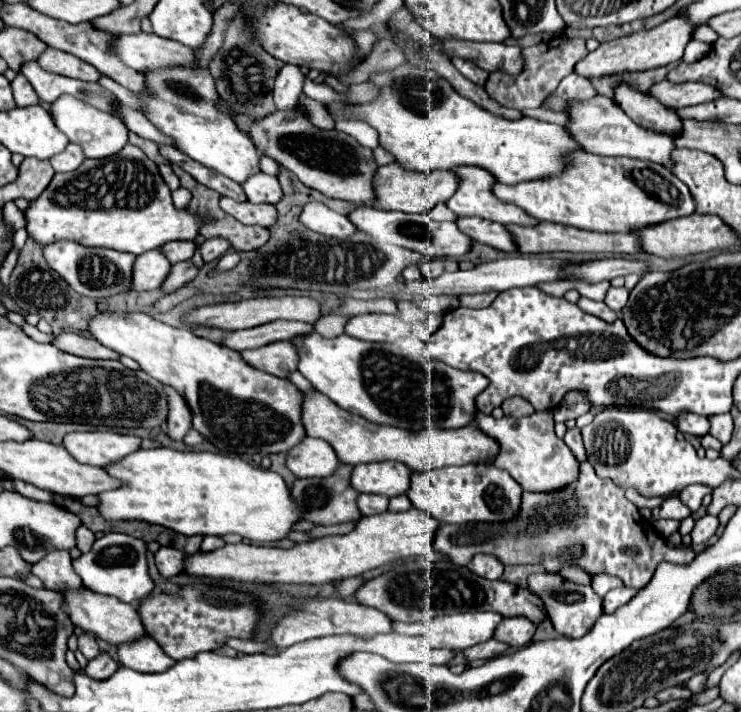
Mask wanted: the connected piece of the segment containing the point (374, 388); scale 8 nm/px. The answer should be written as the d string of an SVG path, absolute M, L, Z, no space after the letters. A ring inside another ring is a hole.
M319 332L293 340L299 354L299 372L315 390L329 396L337 406L377 424L395 424L407 430L461 428L475 420L475 396L489 384L485 376L457 370L437 360L403 356L393 344L357 340L349 334L323 338Z

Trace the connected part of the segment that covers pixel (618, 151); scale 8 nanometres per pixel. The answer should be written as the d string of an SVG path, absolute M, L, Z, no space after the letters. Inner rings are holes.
M595 96L591 100L573 100L573 104L567 104L565 114L569 116L567 130L573 140L577 140L587 152L601 154L601 156L629 156L639 160L649 160L663 164L665 168L671 168L671 150L673 140L669 140L667 134L647 130L639 124L635 124L621 108L607 96Z

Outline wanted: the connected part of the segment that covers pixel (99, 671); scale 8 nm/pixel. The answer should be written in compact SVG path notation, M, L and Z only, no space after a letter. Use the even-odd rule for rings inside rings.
M101 654L95 660L89 660L89 664L85 668L85 674L93 680L105 680L105 678L111 678L117 668L119 666L111 660L109 654Z

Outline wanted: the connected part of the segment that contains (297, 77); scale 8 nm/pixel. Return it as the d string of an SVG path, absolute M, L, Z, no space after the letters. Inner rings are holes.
M285 64L275 80L275 88L273 88L273 102L277 110L283 112L291 112L297 110L297 100L299 94L303 92L303 74L299 70L299 66L293 64Z

